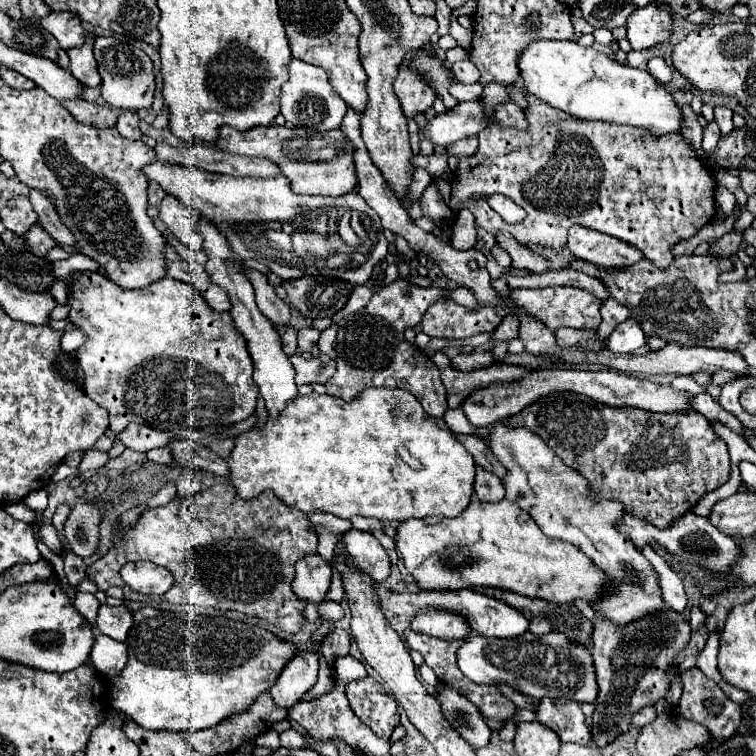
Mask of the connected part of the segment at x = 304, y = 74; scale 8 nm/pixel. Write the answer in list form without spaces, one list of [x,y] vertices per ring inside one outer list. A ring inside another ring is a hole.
[[[302,60],[290,62],[290,80],[282,86],[280,112],[288,124],[294,128],[310,128],[316,132],[328,132],[340,128],[340,122],[346,114],[346,102],[334,92],[326,72],[318,66],[312,66]]]

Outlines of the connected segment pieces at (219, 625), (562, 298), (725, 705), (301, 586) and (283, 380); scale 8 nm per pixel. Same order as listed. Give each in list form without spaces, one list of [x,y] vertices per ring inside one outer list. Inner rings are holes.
[[[142,608],[134,612],[134,624],[126,638],[128,662],[124,670],[110,678],[110,704],[134,720],[144,730],[160,732],[188,732],[216,726],[230,714],[246,710],[258,694],[270,690],[282,672],[288,658],[294,656],[296,648],[288,642],[278,640],[272,632],[256,622],[226,618],[224,614],[172,614],[154,608]]]
[[[552,286],[552,288],[536,288],[536,290],[518,288],[518,290],[512,290],[510,298],[516,302],[516,306],[524,306],[524,310],[528,314],[542,320],[554,332],[562,326],[596,330],[602,322],[602,318],[600,318],[602,300],[582,288],[574,288],[574,286]]]
[[[688,668],[682,674],[682,684],[684,684],[684,692],[680,698],[680,704],[676,708],[676,714],[694,720],[694,722],[702,722],[714,740],[726,740],[732,738],[740,724],[742,724],[742,708],[738,704],[734,704],[716,682],[712,682],[712,678],[708,678],[700,668]]]
[[[318,554],[304,556],[300,562],[296,562],[296,574],[292,580],[296,598],[304,604],[320,604],[330,588],[330,576],[330,564]]]
[[[200,220],[198,232],[204,236],[204,252],[208,254],[208,262],[206,262],[206,272],[210,274],[210,278],[222,286],[232,302],[232,318],[234,318],[234,326],[240,330],[242,338],[248,342],[248,352],[252,356],[254,362],[254,382],[260,388],[262,398],[266,400],[266,408],[270,412],[270,416],[276,416],[280,410],[284,410],[286,402],[292,400],[296,396],[296,384],[294,384],[294,368],[288,360],[288,356],[282,352],[282,340],[274,328],[274,324],[258,310],[256,302],[254,302],[254,288],[248,282],[248,278],[240,272],[240,268],[226,264],[226,260],[234,258],[226,238],[206,220]]]

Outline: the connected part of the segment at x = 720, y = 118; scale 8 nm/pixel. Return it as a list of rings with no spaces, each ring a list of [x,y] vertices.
[[[714,106],[714,120],[718,122],[722,134],[728,134],[732,126],[732,110],[728,106]]]

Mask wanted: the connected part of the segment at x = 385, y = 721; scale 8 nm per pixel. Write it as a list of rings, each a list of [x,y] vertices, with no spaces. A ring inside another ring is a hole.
[[[374,678],[354,680],[344,690],[354,714],[378,736],[390,740],[396,724],[400,722],[398,704],[386,688]]]

